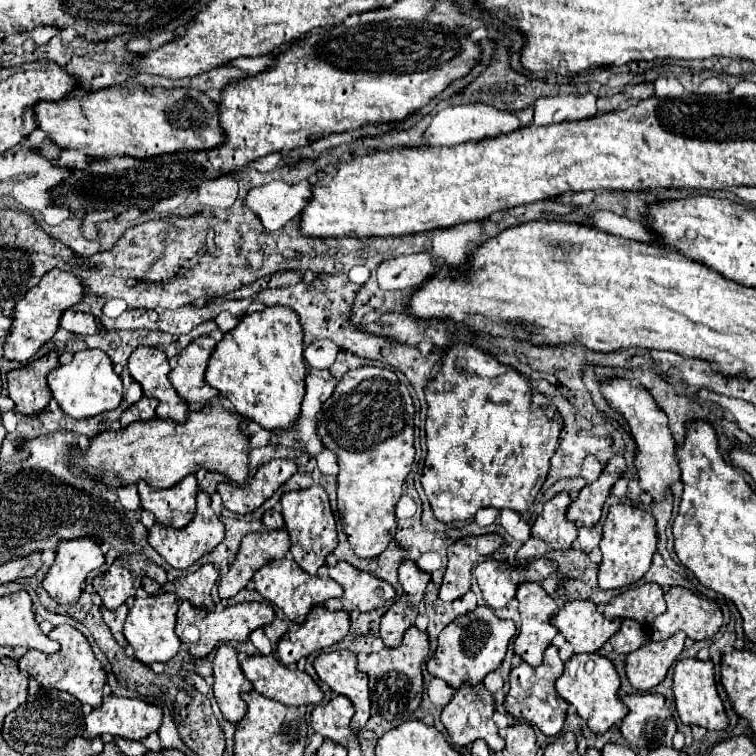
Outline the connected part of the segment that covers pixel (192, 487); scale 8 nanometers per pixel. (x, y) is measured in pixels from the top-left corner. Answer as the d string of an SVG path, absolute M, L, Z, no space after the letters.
M193 474L185 476L179 484L169 490L155 490L149 484L139 482L141 508L155 514L155 520L169 528L183 528L195 516L195 496L199 492Z

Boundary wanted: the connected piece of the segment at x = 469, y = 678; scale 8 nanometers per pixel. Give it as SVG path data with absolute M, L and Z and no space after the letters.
M477 606L467 614L455 618L443 628L437 638L437 650L427 660L427 670L431 676L445 680L451 688L459 688L463 682L471 686L483 682L483 678L497 670L505 658L507 644L515 634L515 624L511 620L497 618L489 606Z

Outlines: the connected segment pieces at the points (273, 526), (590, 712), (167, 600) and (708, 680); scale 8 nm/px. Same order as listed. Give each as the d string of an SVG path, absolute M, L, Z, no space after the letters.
M269 510L263 516L263 524L267 530L279 530L279 528L283 528L283 516L275 510Z
M573 654L571 660L565 662L565 670L561 678L555 682L557 694L565 698L567 704L575 706L577 714L587 722L587 726L595 734L607 732L611 726L619 724L627 716L625 704L619 700L617 690L619 690L619 676L615 672L615 666L611 660L599 654Z
M171 592L159 594L159 596L147 596L147 598L135 598L133 608L127 614L125 620L125 640L127 644L135 650L135 658L143 664L153 664L153 662L169 662L181 646L181 640L175 634L175 620L177 620L177 608L179 600Z
M683 658L675 664L673 672L673 696L675 708L683 724L687 726L703 726L707 730L725 730L729 720L723 708L723 702L717 694L715 676L713 676L713 662L697 660L697 658Z

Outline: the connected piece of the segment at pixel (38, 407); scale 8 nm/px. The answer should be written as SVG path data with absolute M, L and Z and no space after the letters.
M49 352L47 356L29 362L23 368L7 372L9 398L15 402L15 410L21 414L43 412L51 400L47 386L47 374L59 366L59 354Z

